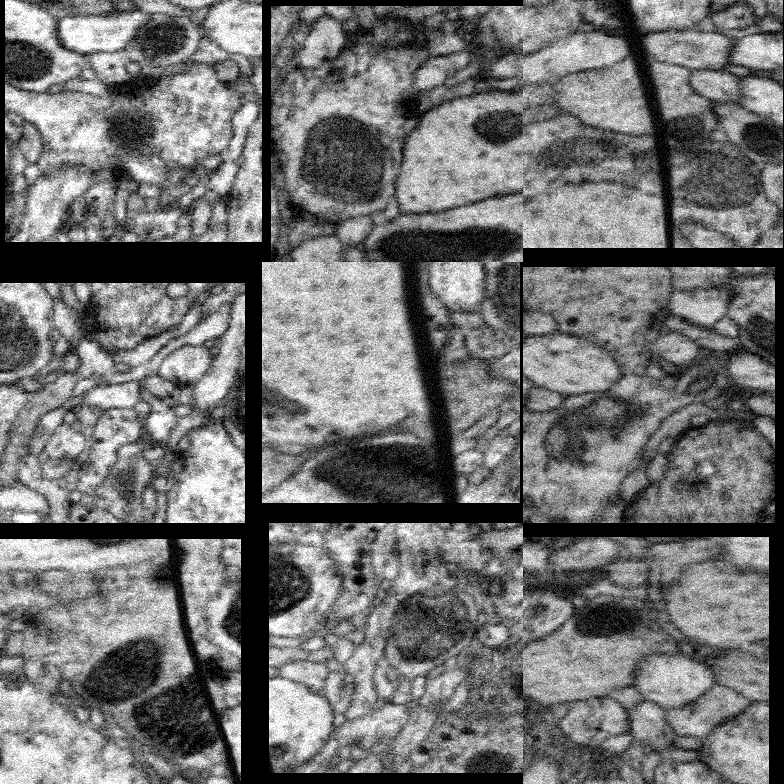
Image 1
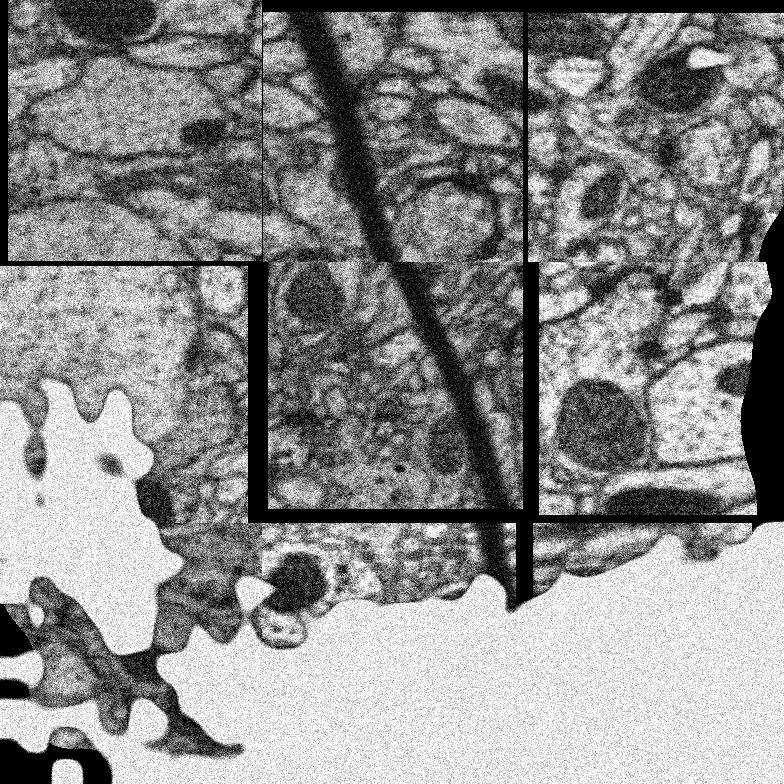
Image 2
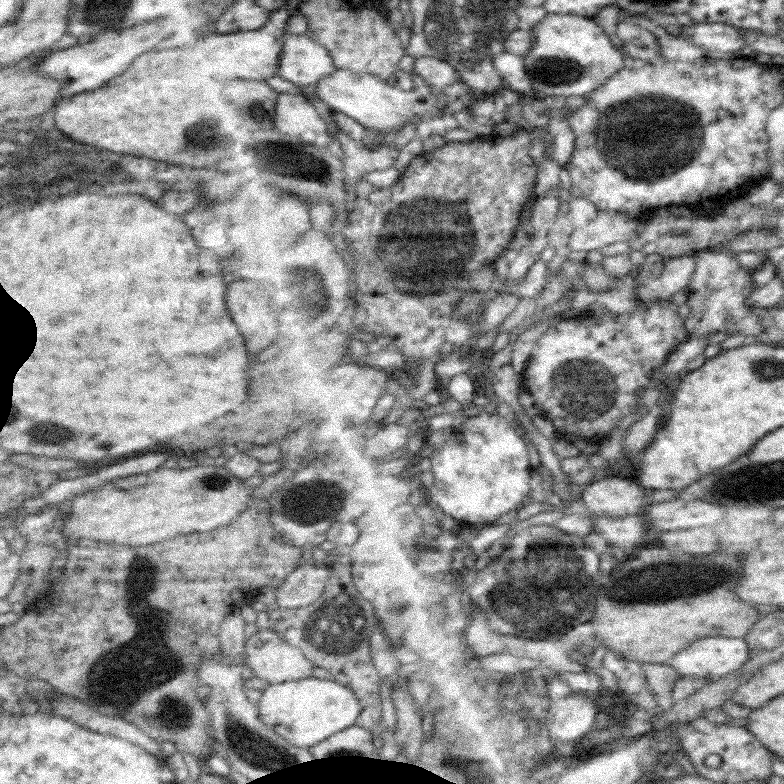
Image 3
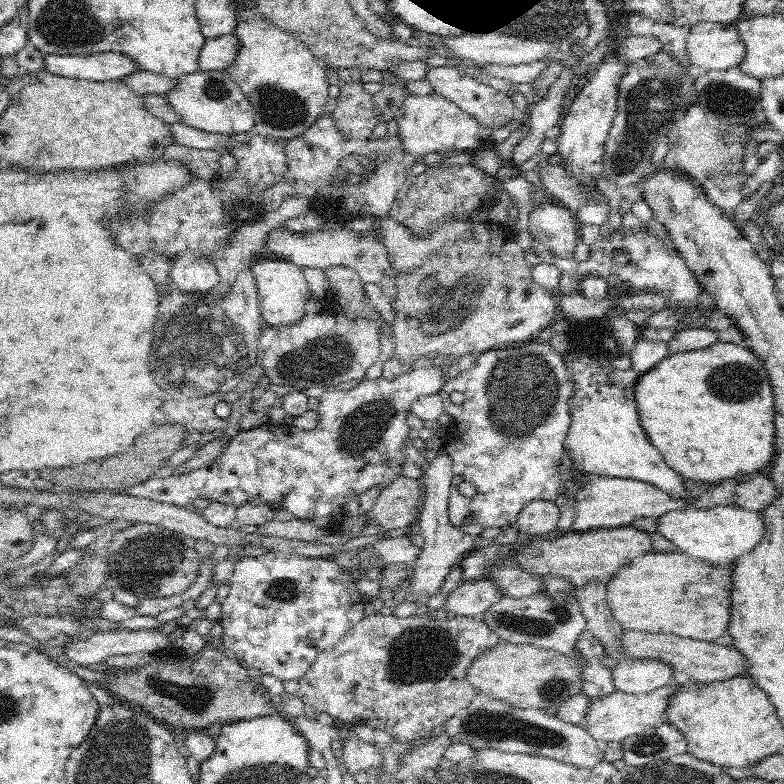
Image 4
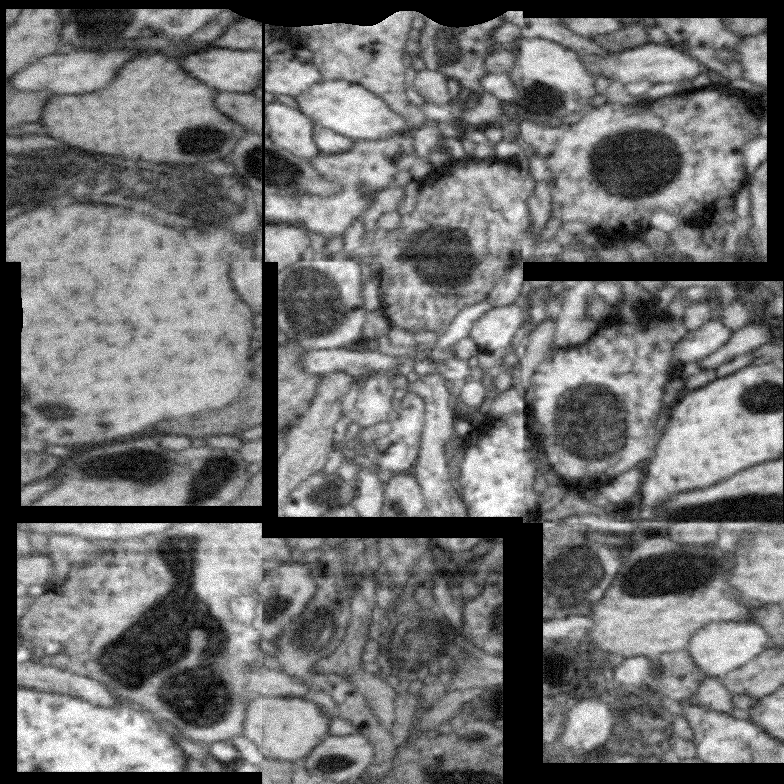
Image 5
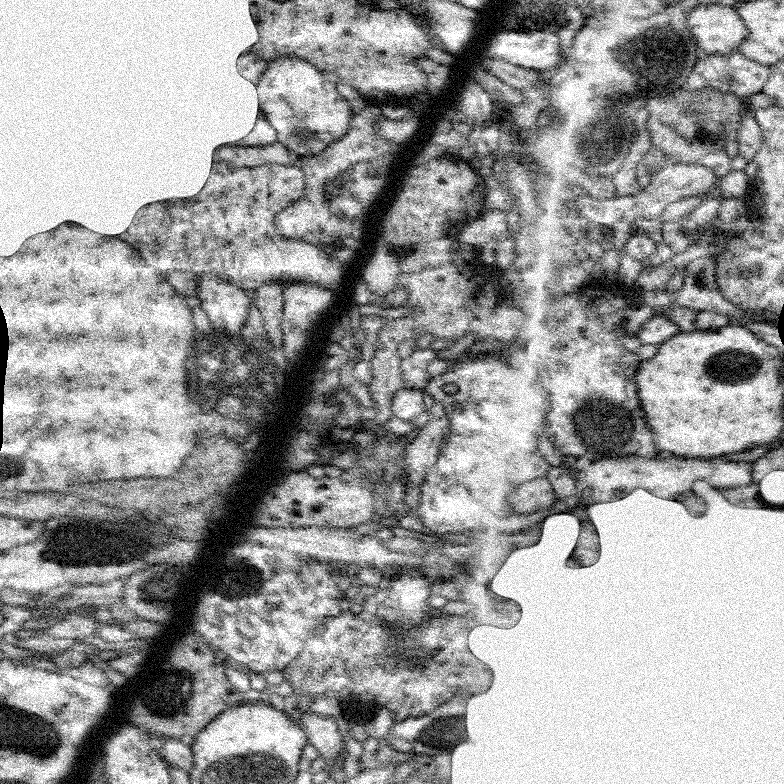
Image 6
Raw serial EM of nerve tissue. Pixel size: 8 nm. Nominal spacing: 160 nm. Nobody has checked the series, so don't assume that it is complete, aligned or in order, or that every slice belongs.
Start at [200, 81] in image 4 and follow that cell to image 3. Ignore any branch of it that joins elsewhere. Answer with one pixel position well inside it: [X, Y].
[297, 117]

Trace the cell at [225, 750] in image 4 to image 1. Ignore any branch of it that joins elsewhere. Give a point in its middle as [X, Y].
[284, 723]

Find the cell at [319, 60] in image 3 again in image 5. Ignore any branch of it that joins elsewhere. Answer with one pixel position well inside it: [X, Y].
[289, 75]

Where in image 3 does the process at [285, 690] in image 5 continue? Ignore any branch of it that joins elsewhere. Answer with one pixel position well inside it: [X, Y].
[271, 659]

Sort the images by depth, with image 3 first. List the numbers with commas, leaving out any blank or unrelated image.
3, 5, 1, 2, 6, 4

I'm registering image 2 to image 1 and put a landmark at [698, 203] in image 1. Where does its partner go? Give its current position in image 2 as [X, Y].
[216, 207]

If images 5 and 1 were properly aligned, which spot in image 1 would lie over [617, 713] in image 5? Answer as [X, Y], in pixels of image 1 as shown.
[575, 750]

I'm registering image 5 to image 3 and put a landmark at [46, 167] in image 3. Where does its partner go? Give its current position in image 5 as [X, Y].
[49, 168]

